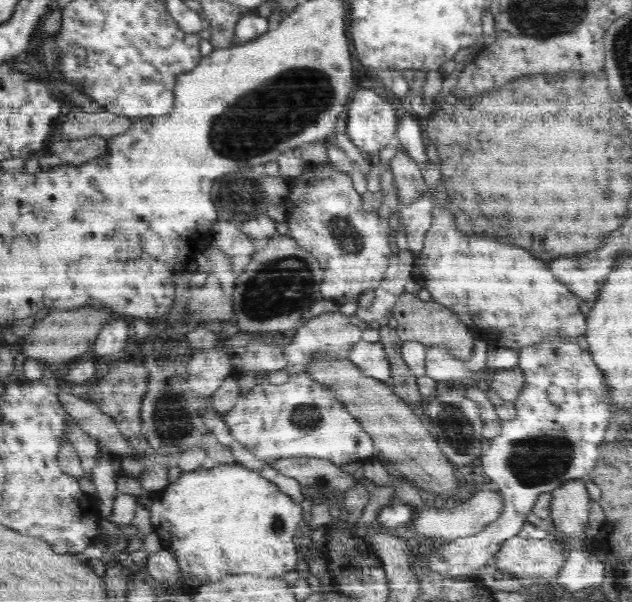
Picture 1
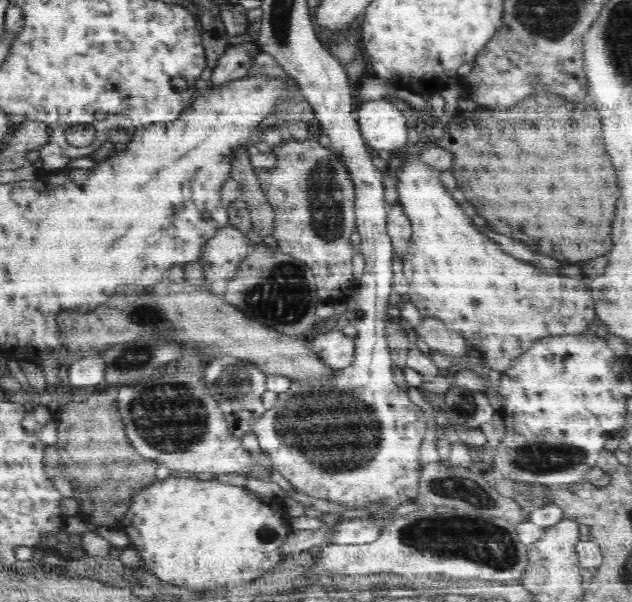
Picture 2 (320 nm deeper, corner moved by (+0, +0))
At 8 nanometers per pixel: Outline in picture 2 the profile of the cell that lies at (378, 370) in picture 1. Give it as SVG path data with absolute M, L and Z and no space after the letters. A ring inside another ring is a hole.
M329 330L309 338L312 352L324 361L324 365L336 370L348 368L354 360L355 338L340 331Z

